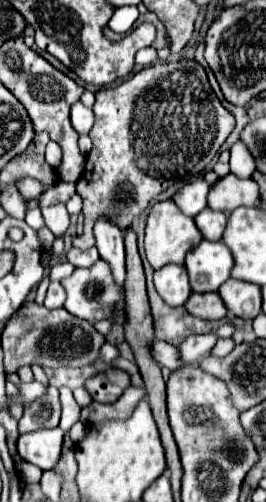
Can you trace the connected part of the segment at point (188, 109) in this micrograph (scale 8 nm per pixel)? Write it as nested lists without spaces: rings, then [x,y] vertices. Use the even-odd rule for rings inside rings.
[[[196,61],[148,65],[124,83],[96,91],[96,103],[92,111],[96,119],[90,131],[92,151],[86,159],[86,169],[76,187],[76,193],[82,197],[84,213],[84,233],[82,237],[74,239],[74,245],[80,249],[94,245],[92,221],[96,221],[100,213],[108,213],[108,217],[112,217],[122,231],[128,229],[128,225],[134,223],[134,217],[138,217],[148,207],[148,201],[174,183],[174,161],[188,161],[188,181],[200,177],[200,173],[218,155],[220,145],[234,129],[232,113],[228,113],[216,99],[204,67]]]

